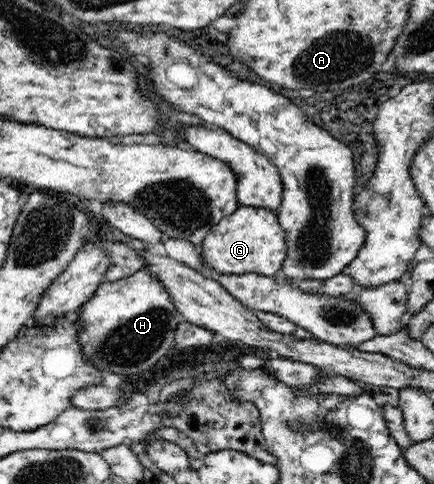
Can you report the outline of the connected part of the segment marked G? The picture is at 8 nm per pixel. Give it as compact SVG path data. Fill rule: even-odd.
M241 206L233 214L213 226L203 238L200 261L206 269L219 274L259 274L273 277L287 256L285 230L281 227L278 214L264 208Z

